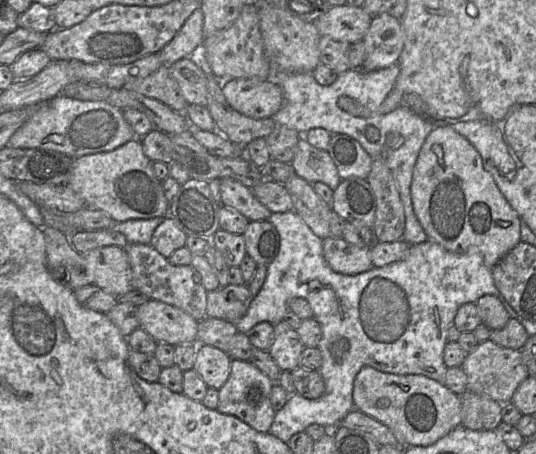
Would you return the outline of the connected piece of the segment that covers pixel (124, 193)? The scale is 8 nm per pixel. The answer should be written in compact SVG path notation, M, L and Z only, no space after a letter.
M134 138L112 151L73 158L67 186L84 200L87 207L105 212L118 223L129 219L165 217L170 202L166 199L162 181L155 176L152 166L153 162L143 151L141 139Z

